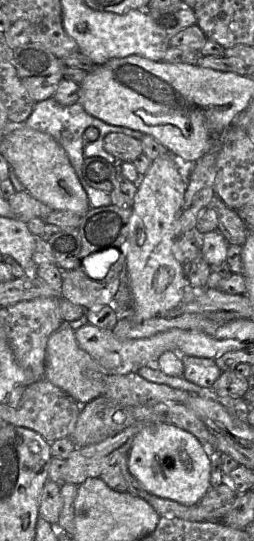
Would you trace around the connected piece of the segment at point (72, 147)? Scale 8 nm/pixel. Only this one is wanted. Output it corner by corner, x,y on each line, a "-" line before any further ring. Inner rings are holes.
50,97
46,100
42,100
40,102
36,102
31,115
26,121
26,127
49,134
63,147
63,149
67,153
69,161
77,175
79,182
81,183
88,196
90,208
109,206
111,205
111,198
108,193
92,188
85,181
82,175
82,165
84,159
88,157
98,156
105,159
115,168
118,168
123,163
123,161
114,157
113,155
109,154
104,150
104,137
108,133
121,133
141,141
142,137
144,136
144,134
139,131
122,126
109,125
103,122
102,120
91,116
84,110
82,104
79,101
69,106
63,106
56,102
53,97
-
88,127
95,127
99,131
99,137
97,138
97,140
93,142
86,141
84,137
84,131

